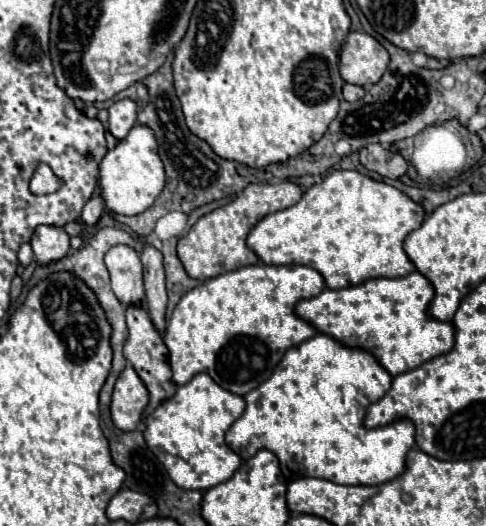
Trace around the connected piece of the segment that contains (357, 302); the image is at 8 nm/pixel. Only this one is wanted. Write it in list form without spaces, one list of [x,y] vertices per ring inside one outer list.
[[[420,272],[402,278],[372,278],[358,286],[322,290],[318,296],[298,302],[296,314],[350,348],[364,348],[392,374],[422,366],[430,358],[448,354],[454,348],[454,324],[430,316],[428,306],[434,286]]]

